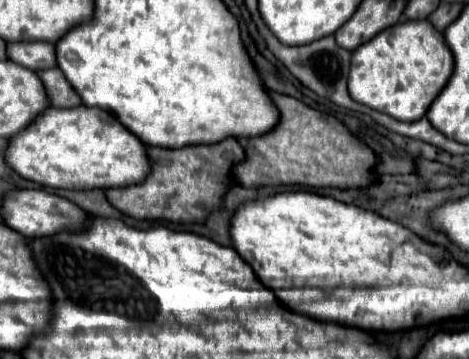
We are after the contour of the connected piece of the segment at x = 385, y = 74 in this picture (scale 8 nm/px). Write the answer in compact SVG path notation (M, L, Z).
M425 19L425 21L401 21L379 35L375 35L369 43L363 43L355 49L351 59L351 71L349 71L349 93L355 101L377 109L381 113L387 113L401 121L413 121L421 119L433 99L441 93L441 87L449 81L449 75L453 73L453 55L449 55L449 47L445 47L445 39L441 39L441 33Z

